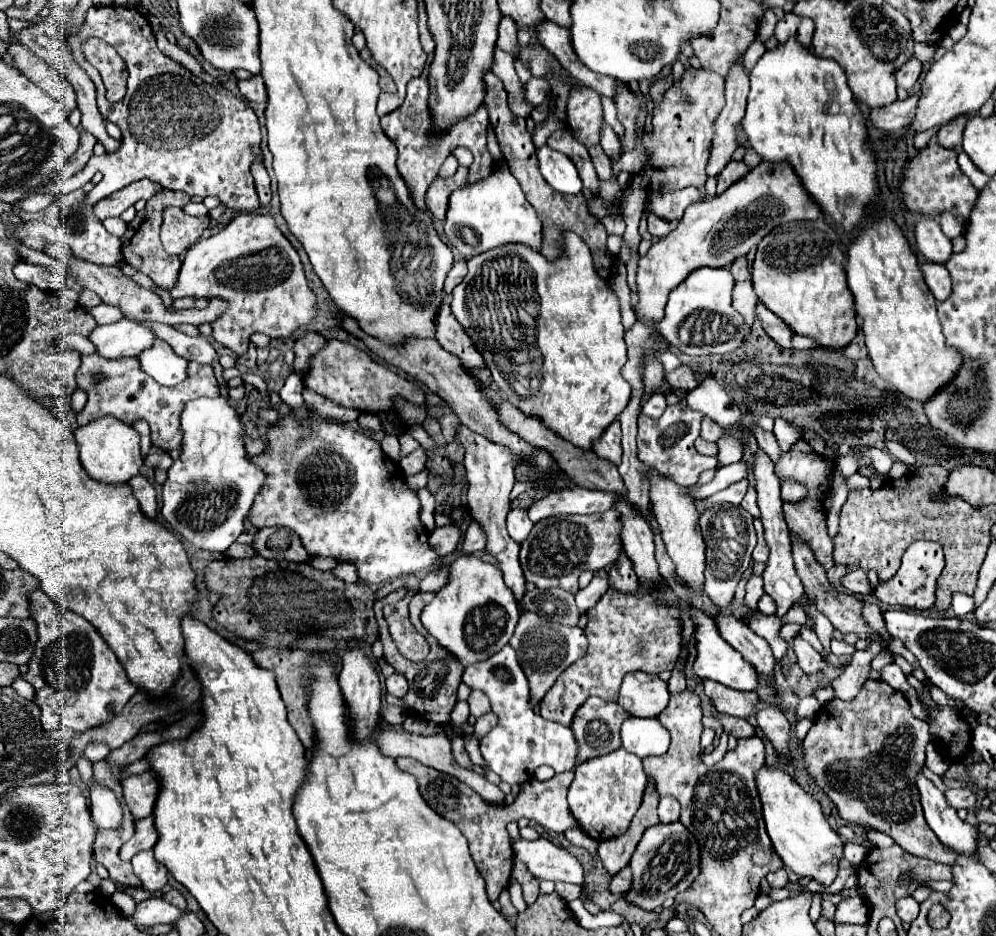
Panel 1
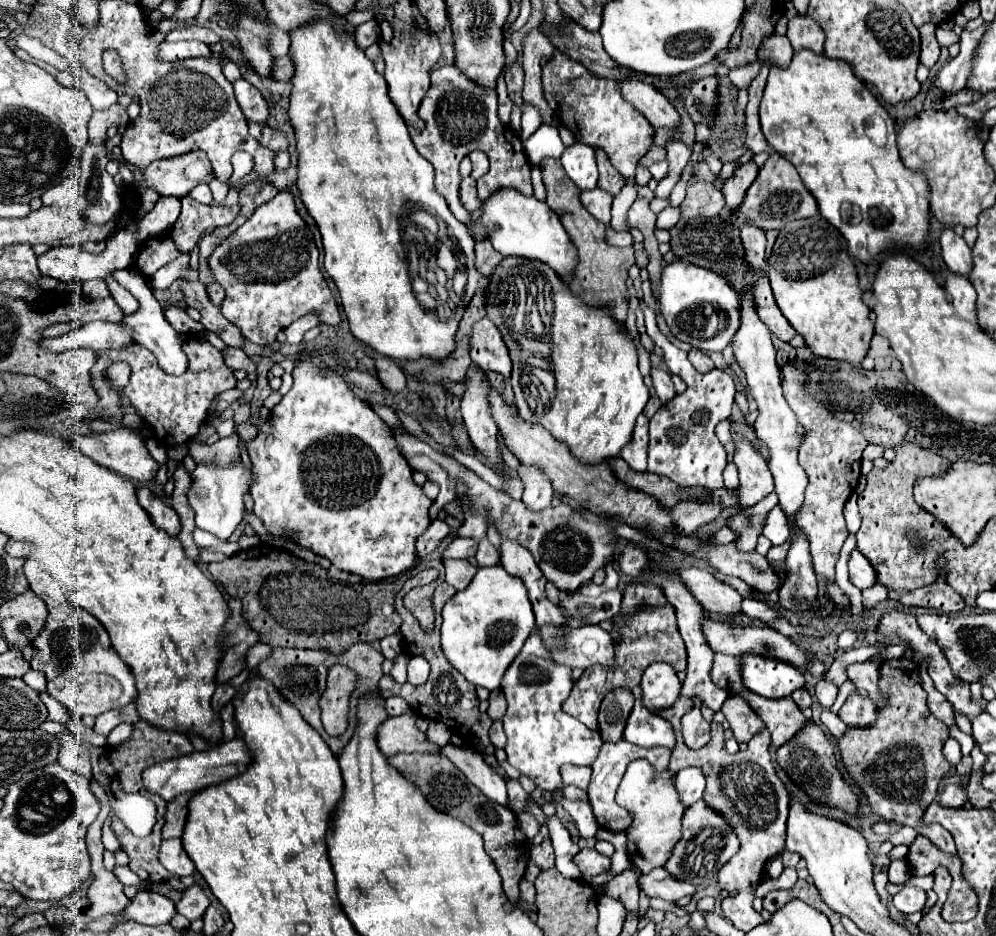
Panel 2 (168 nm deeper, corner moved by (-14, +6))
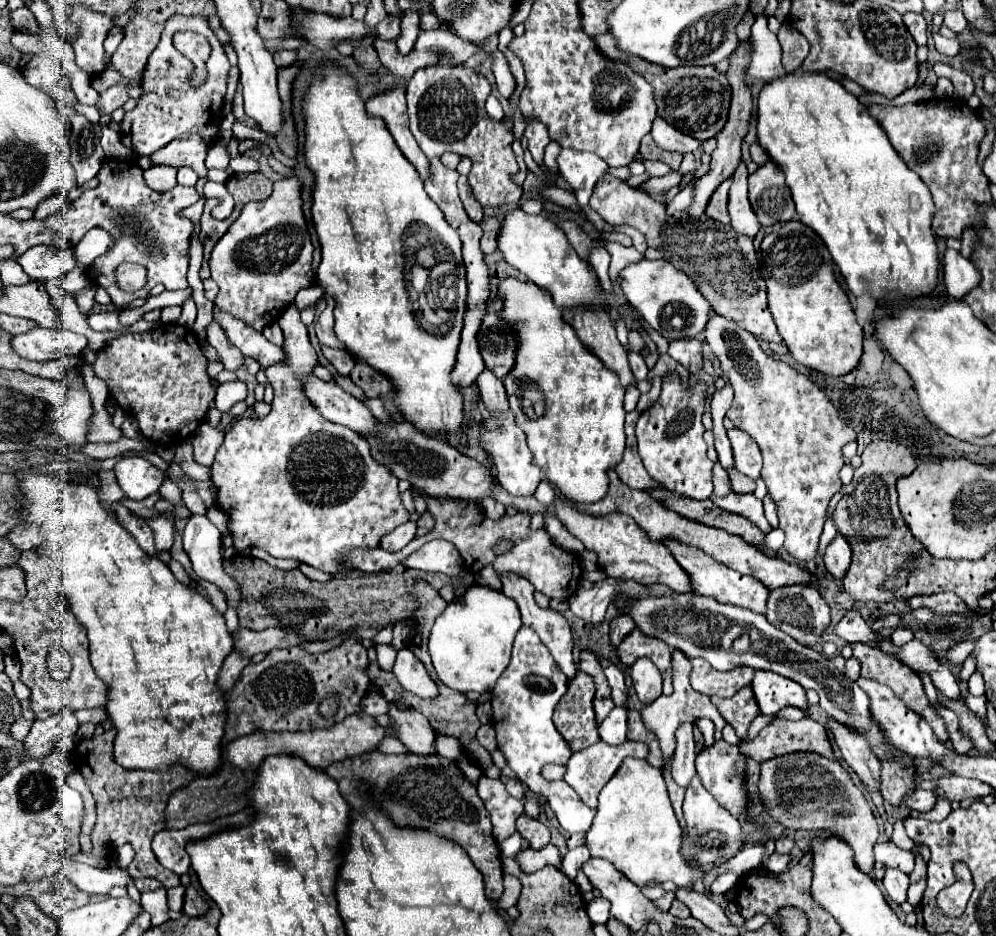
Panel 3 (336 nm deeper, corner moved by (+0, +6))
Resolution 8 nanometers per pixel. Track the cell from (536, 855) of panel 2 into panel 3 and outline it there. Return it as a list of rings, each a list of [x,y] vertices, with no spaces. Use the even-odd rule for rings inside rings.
[[[522,813],[516,821],[516,831],[530,843],[532,849],[540,849],[550,841],[550,831],[540,819],[532,819],[526,813]]]

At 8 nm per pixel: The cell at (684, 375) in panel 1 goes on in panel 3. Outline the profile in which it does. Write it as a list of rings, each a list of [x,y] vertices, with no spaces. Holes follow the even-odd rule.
[[[684,337],[670,341],[670,357],[682,363],[690,373],[702,369],[702,341],[698,337]]]

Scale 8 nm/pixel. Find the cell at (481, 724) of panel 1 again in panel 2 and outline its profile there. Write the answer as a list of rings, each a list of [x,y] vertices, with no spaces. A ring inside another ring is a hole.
[[[500,719],[494,721],[492,727],[490,727],[490,741],[492,741],[492,745],[494,745],[496,749],[502,749],[502,747],[506,745],[506,733],[504,733],[504,729],[502,729],[502,721],[500,721]]]

